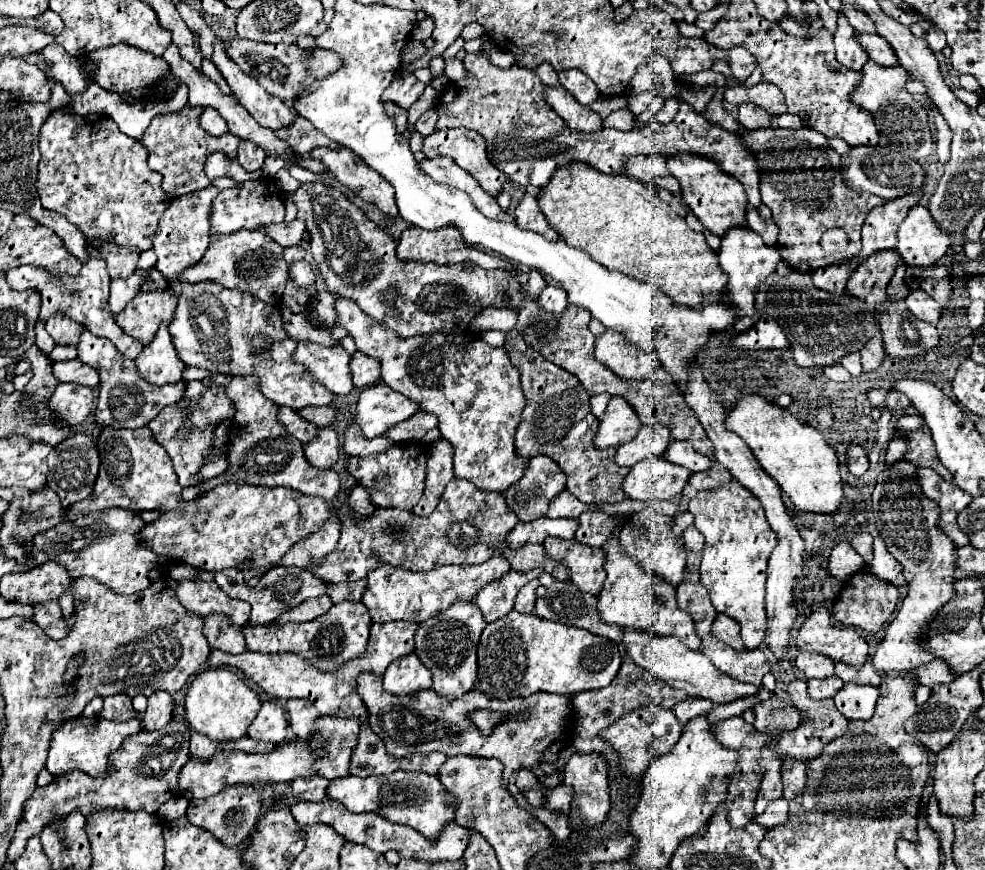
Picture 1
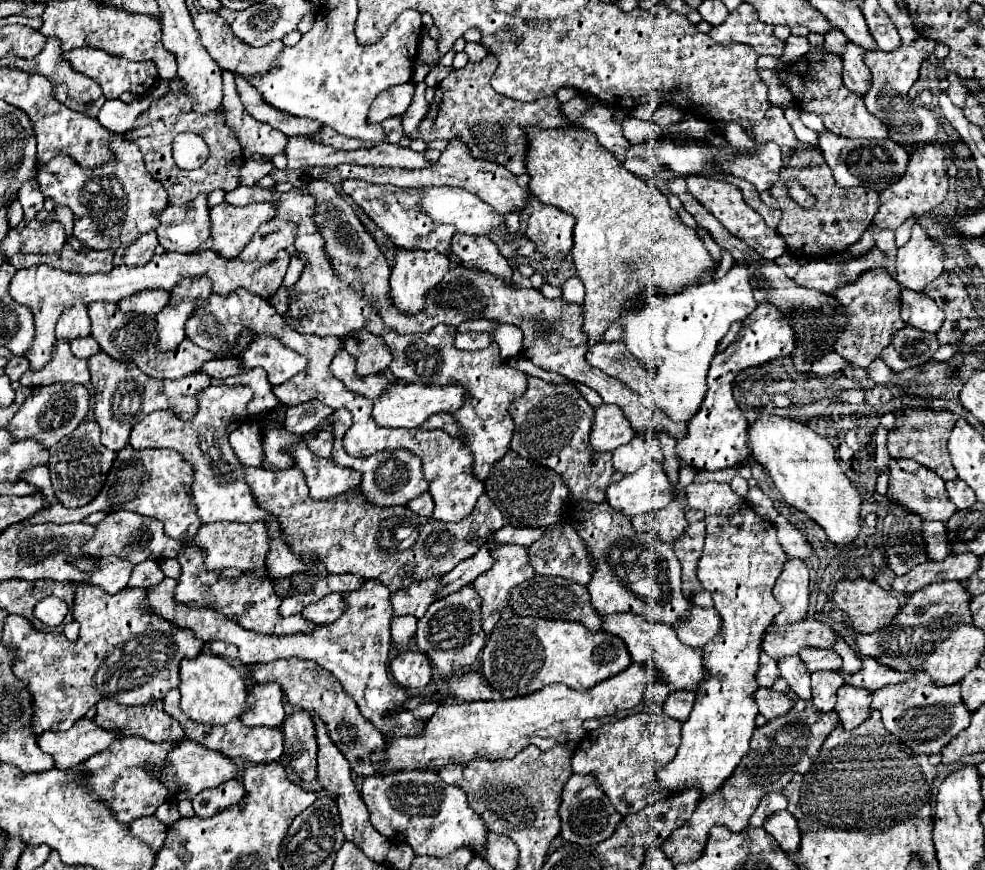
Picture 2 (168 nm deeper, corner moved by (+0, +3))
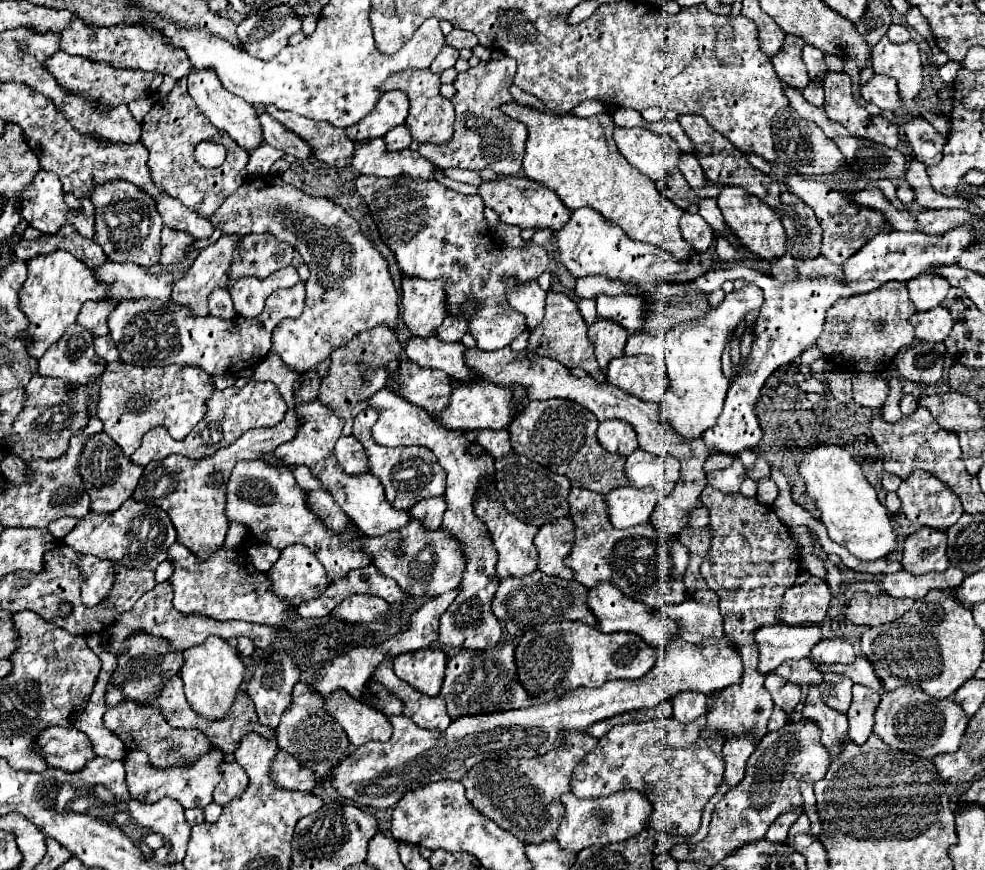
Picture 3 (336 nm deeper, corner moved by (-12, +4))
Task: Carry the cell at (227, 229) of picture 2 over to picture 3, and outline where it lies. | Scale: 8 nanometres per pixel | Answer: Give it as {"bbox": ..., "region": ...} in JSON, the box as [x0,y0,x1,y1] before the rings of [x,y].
{"bbox":[172,235,240,317],"region":[[[222,235],[216,243],[204,247],[198,253],[198,257],[194,259],[194,263],[188,269],[186,277],[174,281],[172,299],[178,305],[184,305],[186,309],[190,309],[192,315],[206,317],[208,315],[208,295],[212,293],[212,289],[228,287],[228,265],[232,263],[232,253],[236,253],[236,245],[240,245],[240,237],[224,237]]]}

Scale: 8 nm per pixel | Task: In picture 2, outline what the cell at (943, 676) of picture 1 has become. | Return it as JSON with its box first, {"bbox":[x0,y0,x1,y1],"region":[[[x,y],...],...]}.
{"bbox":[838,658,912,690],"region":[[[872,658],[862,660],[862,668],[854,674],[848,674],[844,670],[838,670],[838,674],[844,678],[846,684],[856,686],[856,688],[866,688],[866,690],[878,690],[888,684],[896,684],[902,680],[912,678],[912,674],[900,674],[896,670],[886,670],[886,666],[880,666],[878,662],[872,662]]]}

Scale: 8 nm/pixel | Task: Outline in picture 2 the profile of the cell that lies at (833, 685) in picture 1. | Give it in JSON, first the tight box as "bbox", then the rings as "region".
{"bbox":[812,672,844,712],"region":[[[814,672],[812,674],[812,702],[816,710],[830,712],[836,706],[836,690],[844,684],[838,672]]]}

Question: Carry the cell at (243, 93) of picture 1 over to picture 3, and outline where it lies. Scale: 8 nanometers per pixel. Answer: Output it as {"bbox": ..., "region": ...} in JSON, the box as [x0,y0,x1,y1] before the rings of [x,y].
{"bbox":[266,105,354,167],"region":[[[266,105],[266,111],[270,117],[280,121],[286,129],[300,135],[312,147],[312,151],[316,151],[316,159],[324,161],[326,165],[334,165],[334,167],[350,165],[354,143],[346,137],[342,129],[312,121],[296,113],[280,111],[274,105]]]}

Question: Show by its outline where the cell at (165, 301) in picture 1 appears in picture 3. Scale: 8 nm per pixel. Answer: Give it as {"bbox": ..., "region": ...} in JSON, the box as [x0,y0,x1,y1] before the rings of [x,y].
{"bbox":[94,261,172,301],"region":[[[108,261],[100,269],[94,271],[96,277],[110,285],[110,299],[160,299],[170,301],[172,291],[172,273],[146,273],[140,265],[132,263],[114,263]]]}

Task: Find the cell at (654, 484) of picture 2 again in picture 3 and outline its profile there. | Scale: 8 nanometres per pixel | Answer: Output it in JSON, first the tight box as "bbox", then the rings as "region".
{"bbox":[606,483,672,529],"region":[[[664,483],[664,491],[656,487],[618,487],[606,495],[610,523],[616,529],[628,529],[634,525],[646,525],[650,521],[652,509],[662,501],[668,493],[672,493],[672,483]]]}

